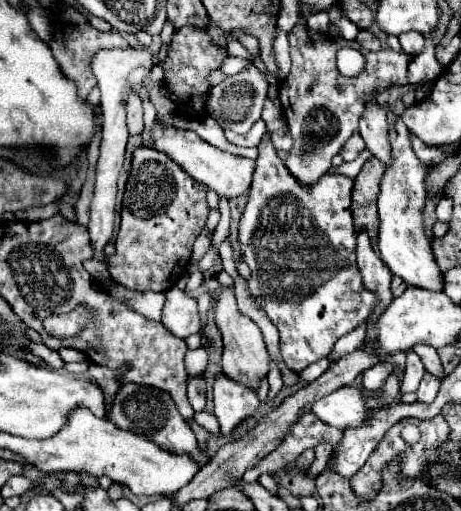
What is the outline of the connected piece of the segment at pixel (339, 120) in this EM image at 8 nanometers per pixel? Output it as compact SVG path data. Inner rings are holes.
M299 16L297 26L287 34L291 48L291 74L279 86L279 100L285 112L285 120L293 138L293 146L287 152L285 166L289 174L303 186L313 186L331 168L331 158L339 154L347 138L357 130L359 118L367 98L375 98L381 90L401 84L421 84L425 80L437 80L443 72L441 64L435 60L435 42L427 38L425 50L421 54L405 54L393 50L371 52L361 48L355 40L331 38L327 34L311 30ZM343 46L355 48L365 58L365 68L357 76L343 76L337 70L335 56Z

